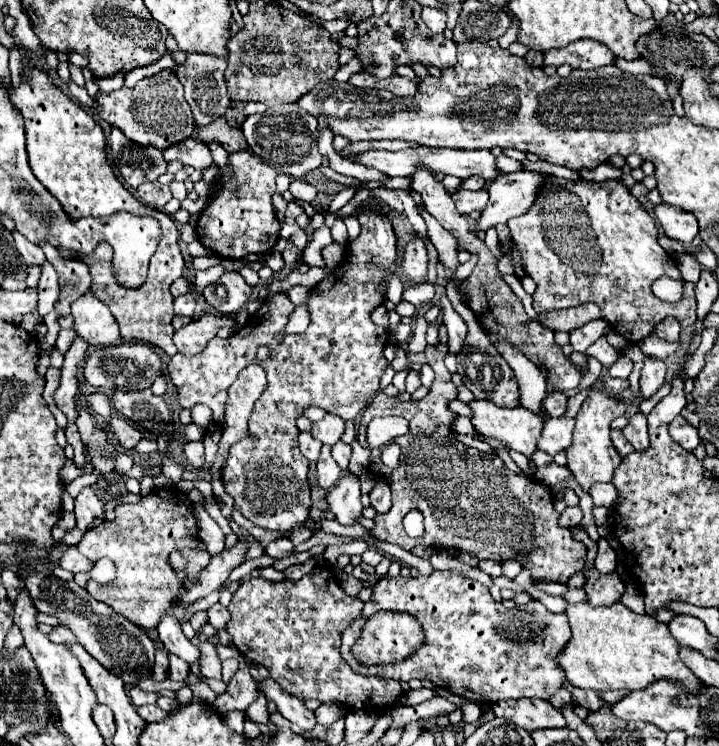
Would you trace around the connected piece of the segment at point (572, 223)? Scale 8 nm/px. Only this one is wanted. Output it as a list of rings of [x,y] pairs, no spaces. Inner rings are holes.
[[[554,175],[547,176],[547,184],[543,184],[541,192],[539,192],[539,200],[535,200],[535,206],[531,206],[531,212],[527,212],[525,216],[519,216],[515,220],[509,220],[507,226],[511,230],[511,238],[513,242],[517,244],[519,252],[521,252],[521,258],[523,258],[523,266],[525,266],[525,272],[535,280],[537,284],[537,290],[533,294],[533,308],[537,314],[547,314],[547,312],[555,312],[555,310],[567,310],[567,308],[575,308],[575,306],[581,306],[581,304],[587,304],[587,302],[593,302],[601,308],[601,314],[603,314],[603,320],[607,320],[627,342],[631,344],[637,344],[641,342],[645,336],[649,336],[655,326],[665,318],[665,316],[675,316],[681,324],[681,328],[689,328],[695,324],[697,320],[697,300],[695,300],[695,284],[693,282],[685,282],[679,274],[679,268],[675,264],[675,260],[671,260],[671,256],[659,246],[657,242],[657,226],[655,226],[655,220],[649,216],[649,212],[639,204],[637,198],[633,198],[629,194],[629,188],[625,188],[619,180],[605,180],[605,182],[589,182],[587,180],[581,180],[581,182],[571,182],[571,180],[560,179]],[[661,276],[669,276],[669,278],[675,278],[675,280],[683,280],[683,298],[679,302],[663,302],[659,300],[653,290],[651,290],[651,284],[661,278]]]

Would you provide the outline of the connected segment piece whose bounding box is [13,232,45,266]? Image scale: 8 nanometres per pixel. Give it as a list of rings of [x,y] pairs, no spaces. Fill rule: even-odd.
[[[15,232],[13,238],[15,238],[15,248],[27,266],[43,266],[45,264],[45,254],[37,244],[29,244],[29,240],[23,240],[23,236],[19,236],[19,232]]]

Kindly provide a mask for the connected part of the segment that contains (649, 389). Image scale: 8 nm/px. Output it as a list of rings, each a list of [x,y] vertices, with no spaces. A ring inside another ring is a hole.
[[[645,358],[645,366],[641,370],[641,396],[643,400],[649,400],[665,382],[665,364],[655,358]]]

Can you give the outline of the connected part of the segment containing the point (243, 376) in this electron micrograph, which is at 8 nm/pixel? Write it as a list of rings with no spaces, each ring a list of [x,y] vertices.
[[[249,364],[247,368],[243,368],[239,372],[237,380],[231,384],[229,400],[227,400],[227,408],[225,408],[227,426],[225,426],[221,442],[219,442],[217,460],[211,466],[213,476],[221,478],[221,468],[225,466],[229,446],[233,446],[237,440],[241,440],[243,436],[249,434],[247,420],[249,420],[255,400],[263,394],[265,386],[267,386],[267,378],[259,364]]]

